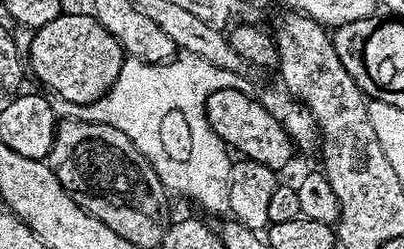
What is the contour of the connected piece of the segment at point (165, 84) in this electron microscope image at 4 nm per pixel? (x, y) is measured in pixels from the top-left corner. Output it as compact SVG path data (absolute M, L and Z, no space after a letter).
M179 52L168 62L143 62L140 58L127 56L123 59L123 67L111 89L97 100L78 106L63 98L52 97L51 107L60 119L79 118L82 122L100 122L117 128L117 132L125 132L125 136L133 140L141 156L149 160L168 191L175 193L176 190L177 193L192 198L201 209L208 210L211 214L226 215L229 211L229 172L233 158L228 147L224 146L209 124L207 101L213 92L230 86L238 87L239 80L239 74L217 68L217 64L209 64L209 60L201 60L201 56L192 54Z

